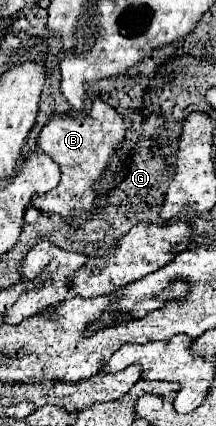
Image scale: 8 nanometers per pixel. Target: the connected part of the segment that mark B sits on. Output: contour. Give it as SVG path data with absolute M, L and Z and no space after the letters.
M92 98L92 108L82 120L66 114L52 116L40 130L38 146L54 162L60 164L62 180L54 190L46 194L36 194L32 198L34 208L38 208L42 214L60 214L60 216L72 216L74 210L76 212L90 210L94 206L92 184L102 174L102 170L108 164L108 156L116 152L122 140L124 140L124 120L112 106L108 106L100 98Z

